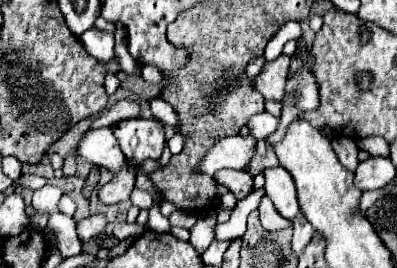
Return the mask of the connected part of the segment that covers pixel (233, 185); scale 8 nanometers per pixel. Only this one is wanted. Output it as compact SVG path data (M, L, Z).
M220 170L212 178L216 184L226 186L238 200L246 198L252 192L252 176L244 170Z

